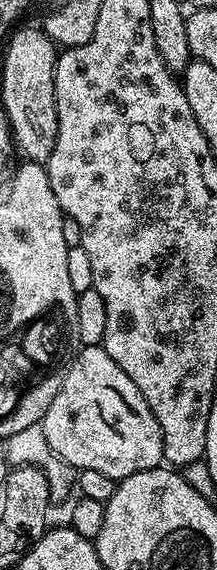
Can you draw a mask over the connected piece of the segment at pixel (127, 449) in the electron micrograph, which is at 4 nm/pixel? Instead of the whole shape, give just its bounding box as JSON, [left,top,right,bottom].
[41,347,163,481]

